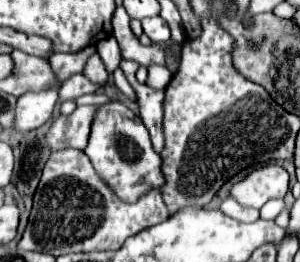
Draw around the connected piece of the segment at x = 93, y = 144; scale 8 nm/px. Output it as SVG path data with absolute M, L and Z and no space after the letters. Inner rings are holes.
M110 101L98 109L84 153L104 183L108 183L108 187L112 187L112 191L118 195L118 199L132 203L140 199L140 195L146 195L164 183L164 175L160 171L162 161L160 155L152 149L148 129L140 117L120 101Z

